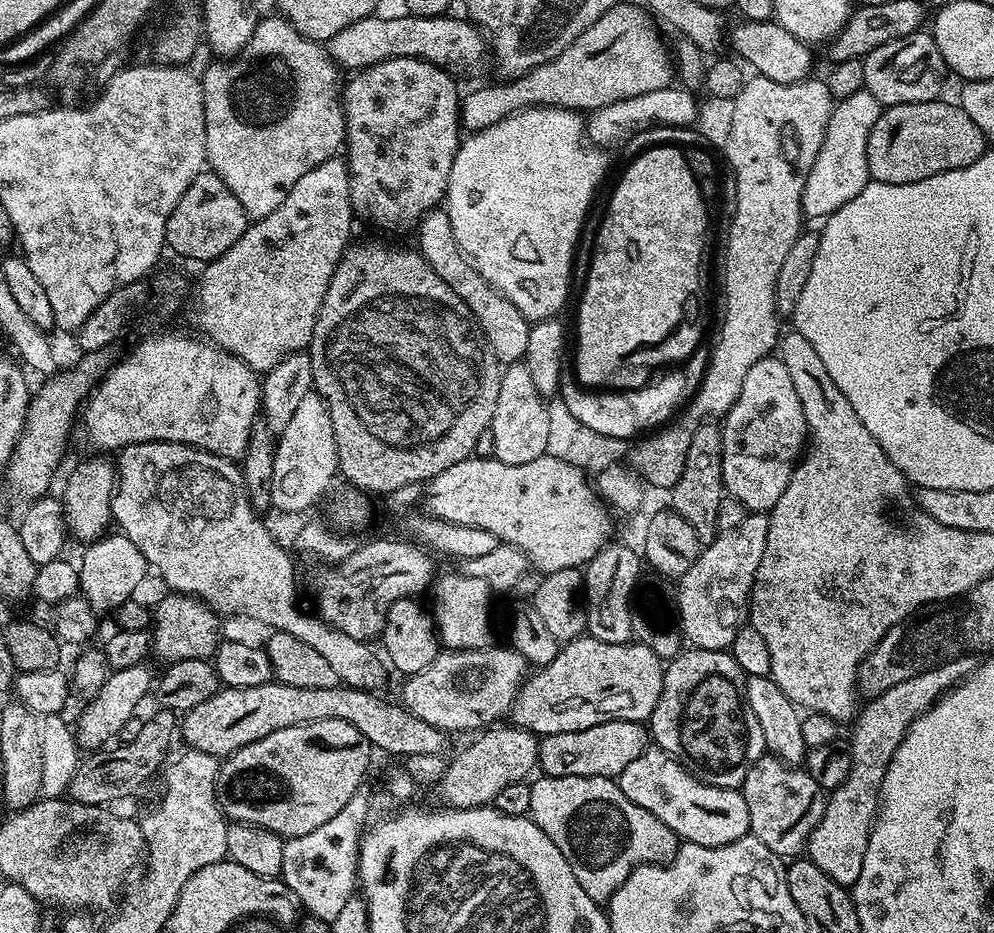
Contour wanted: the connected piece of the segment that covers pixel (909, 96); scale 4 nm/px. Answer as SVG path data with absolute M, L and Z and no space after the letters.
M924 30L878 46L863 57L863 62L865 91L872 93L883 107L937 99L948 73L936 40Z

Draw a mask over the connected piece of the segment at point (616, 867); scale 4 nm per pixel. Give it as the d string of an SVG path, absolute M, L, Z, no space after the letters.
M540 774L530 785L527 815L562 850L582 890L597 902L606 902L639 864L667 864L676 856L678 838L670 826L654 818L650 810L634 806L615 779Z

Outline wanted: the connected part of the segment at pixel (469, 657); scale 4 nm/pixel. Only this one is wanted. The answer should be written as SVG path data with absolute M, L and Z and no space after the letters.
M510 646L496 647L441 650L426 670L403 681L403 706L410 714L447 734L468 732L471 728L484 730L503 721L500 719L503 716L505 719L512 711L512 704L529 675L530 665Z

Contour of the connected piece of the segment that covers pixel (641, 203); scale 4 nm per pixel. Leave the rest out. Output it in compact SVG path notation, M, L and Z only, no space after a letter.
M660 144L629 162L608 200L604 217L598 220L588 275L582 280L584 293L576 312L574 363L576 378L581 384L607 385L604 383L615 374L616 368L676 366L701 347L704 320L700 317L700 259L704 256L704 235L708 232L708 208L704 204L707 204L706 197L700 193L679 147Z

